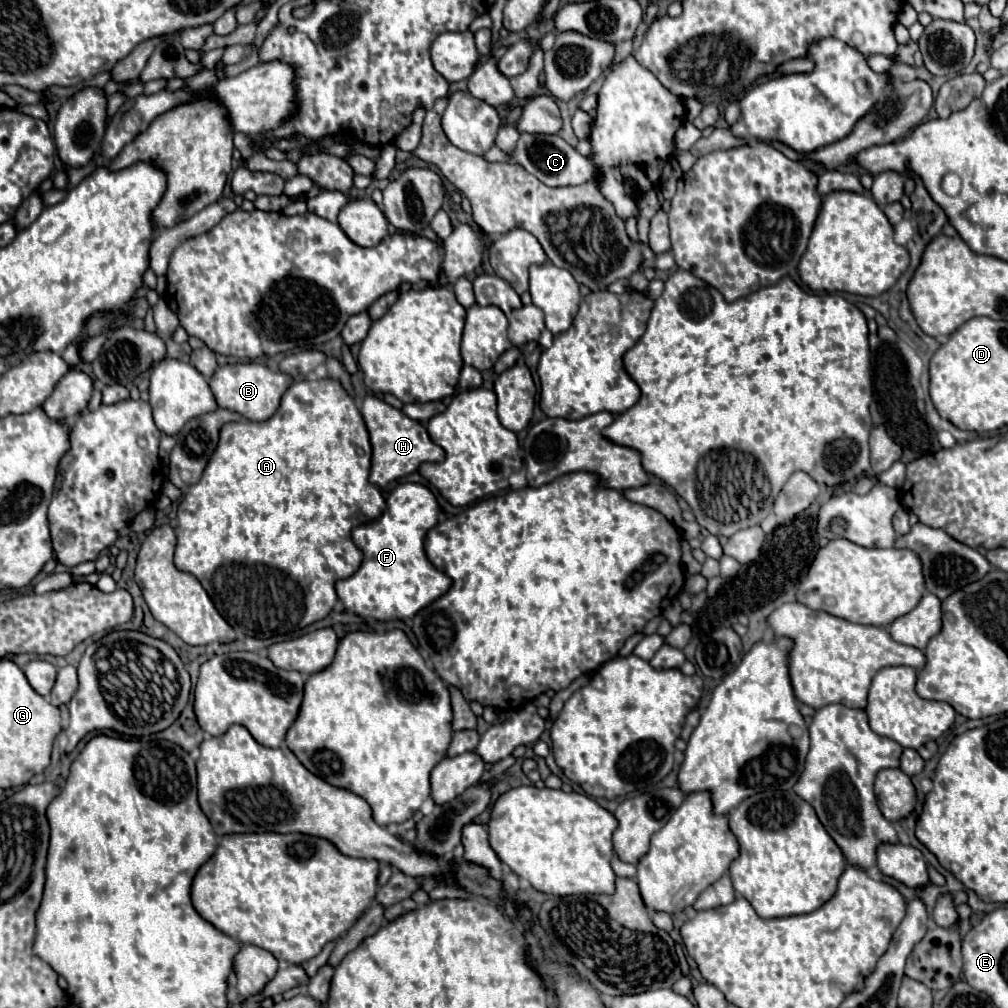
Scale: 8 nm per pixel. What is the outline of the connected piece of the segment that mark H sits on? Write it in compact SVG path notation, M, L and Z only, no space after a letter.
M367 396L361 406L361 414L365 418L369 436L371 436L371 446L373 446L373 458L371 458L371 476L369 480L377 486L387 486L389 482L407 476L419 468L423 462L443 462L445 460L445 450L437 446L427 430L417 422L405 416L401 410L389 406L387 402L379 400L377 396Z

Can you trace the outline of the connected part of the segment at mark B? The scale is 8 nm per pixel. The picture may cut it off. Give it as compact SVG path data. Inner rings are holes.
M249 362L249 364L227 364L227 366L219 366L213 374L213 378L209 380L209 386L217 398L217 404L221 408L239 412L243 416L247 416L249 420L269 420L275 410L279 408L281 396L285 394L285 390L293 384L293 378L285 372L273 372L261 364Z

